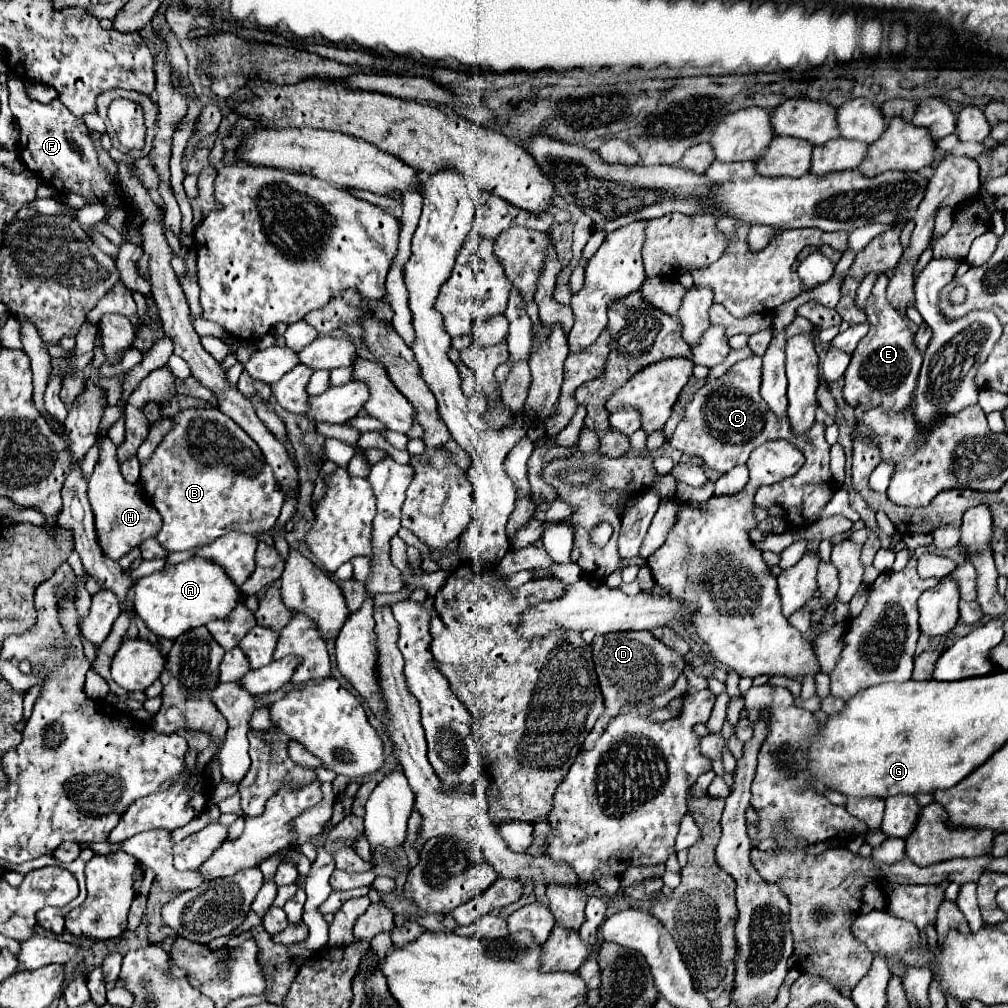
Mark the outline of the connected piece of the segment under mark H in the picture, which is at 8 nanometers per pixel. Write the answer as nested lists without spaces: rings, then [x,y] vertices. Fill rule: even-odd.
[[[107,436],[101,438],[99,464],[95,466],[95,472],[89,478],[89,502],[95,514],[95,532],[97,532],[99,546],[103,554],[109,556],[111,560],[119,560],[129,550],[139,546],[143,540],[153,538],[161,528],[159,512],[141,494],[137,494],[135,484],[123,480],[119,472],[117,448]]]

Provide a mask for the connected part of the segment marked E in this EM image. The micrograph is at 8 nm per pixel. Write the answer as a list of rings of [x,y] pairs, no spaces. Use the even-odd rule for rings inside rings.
[[[879,274],[875,280],[873,292],[865,304],[871,330],[863,340],[859,340],[859,346],[851,356],[851,364],[845,370],[843,396],[847,404],[857,410],[857,414],[869,410],[871,406],[883,406],[885,410],[905,410],[911,406],[915,382],[923,362],[923,356],[917,350],[907,324],[903,322],[903,314],[895,310],[885,298],[887,282],[889,278],[885,274]]]

